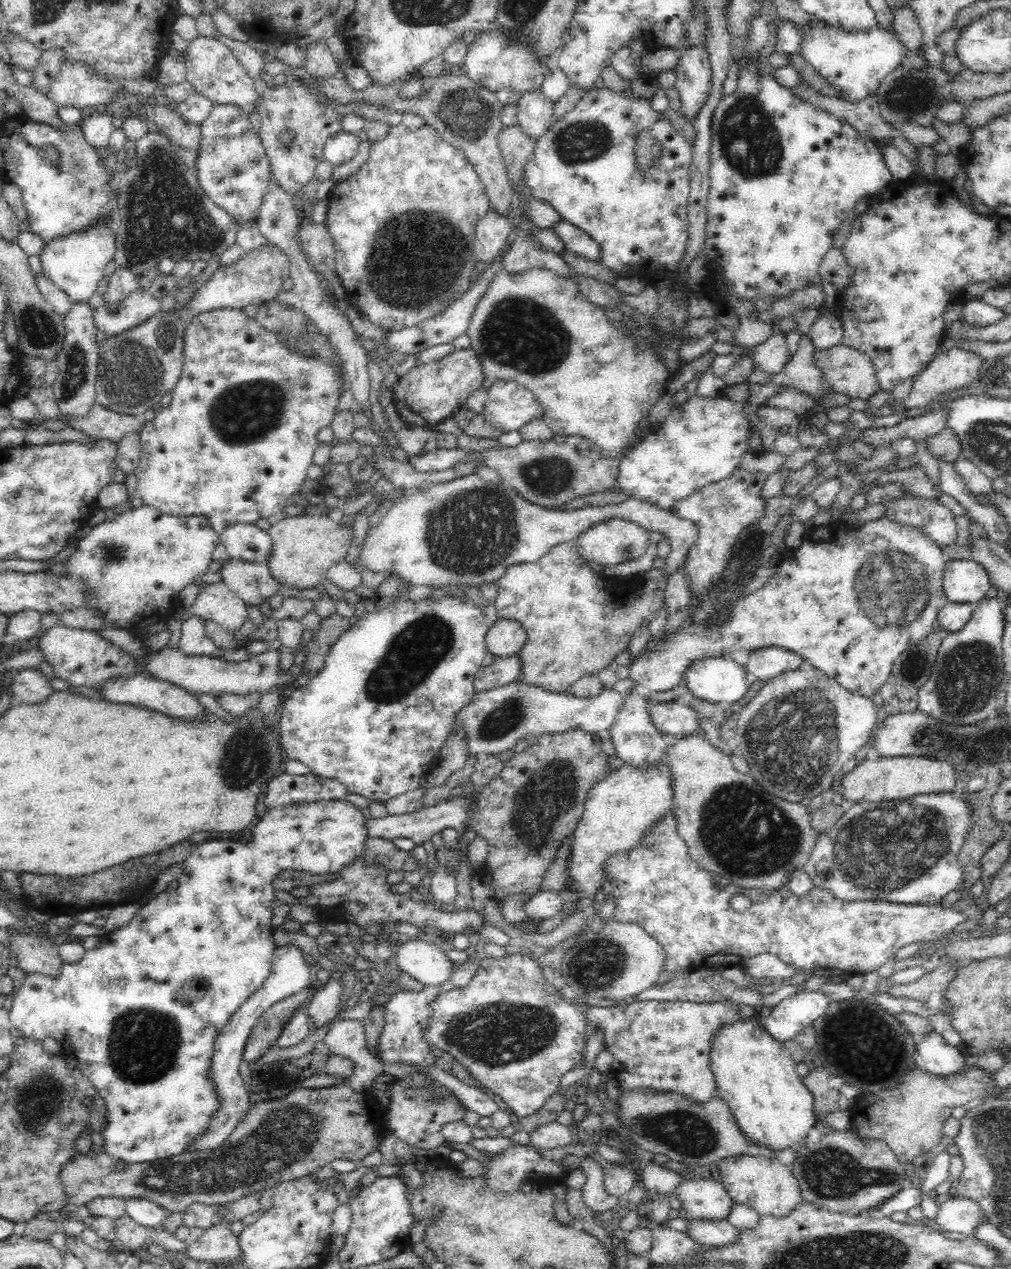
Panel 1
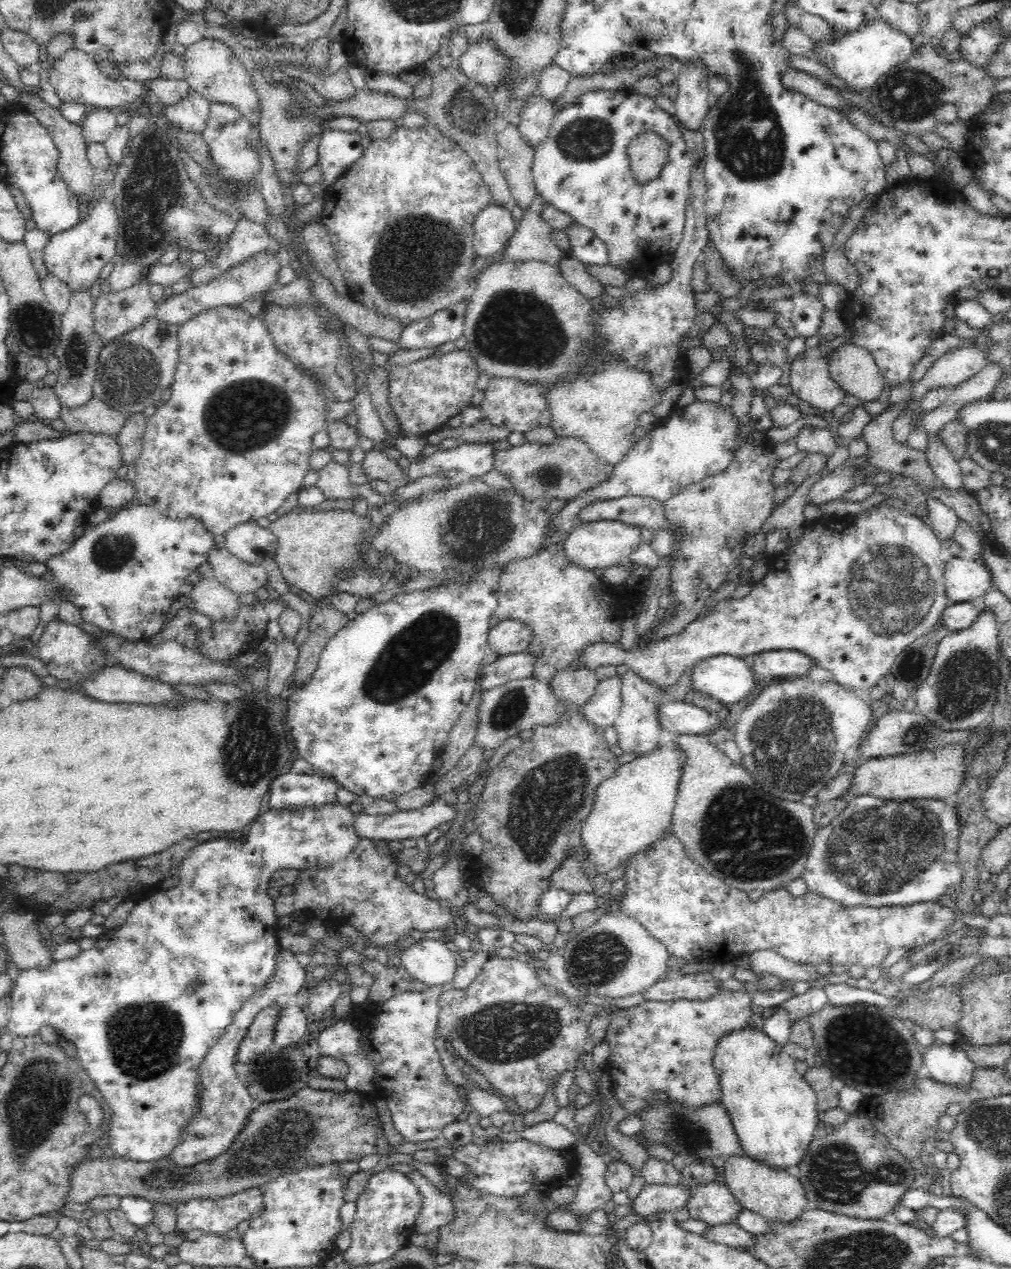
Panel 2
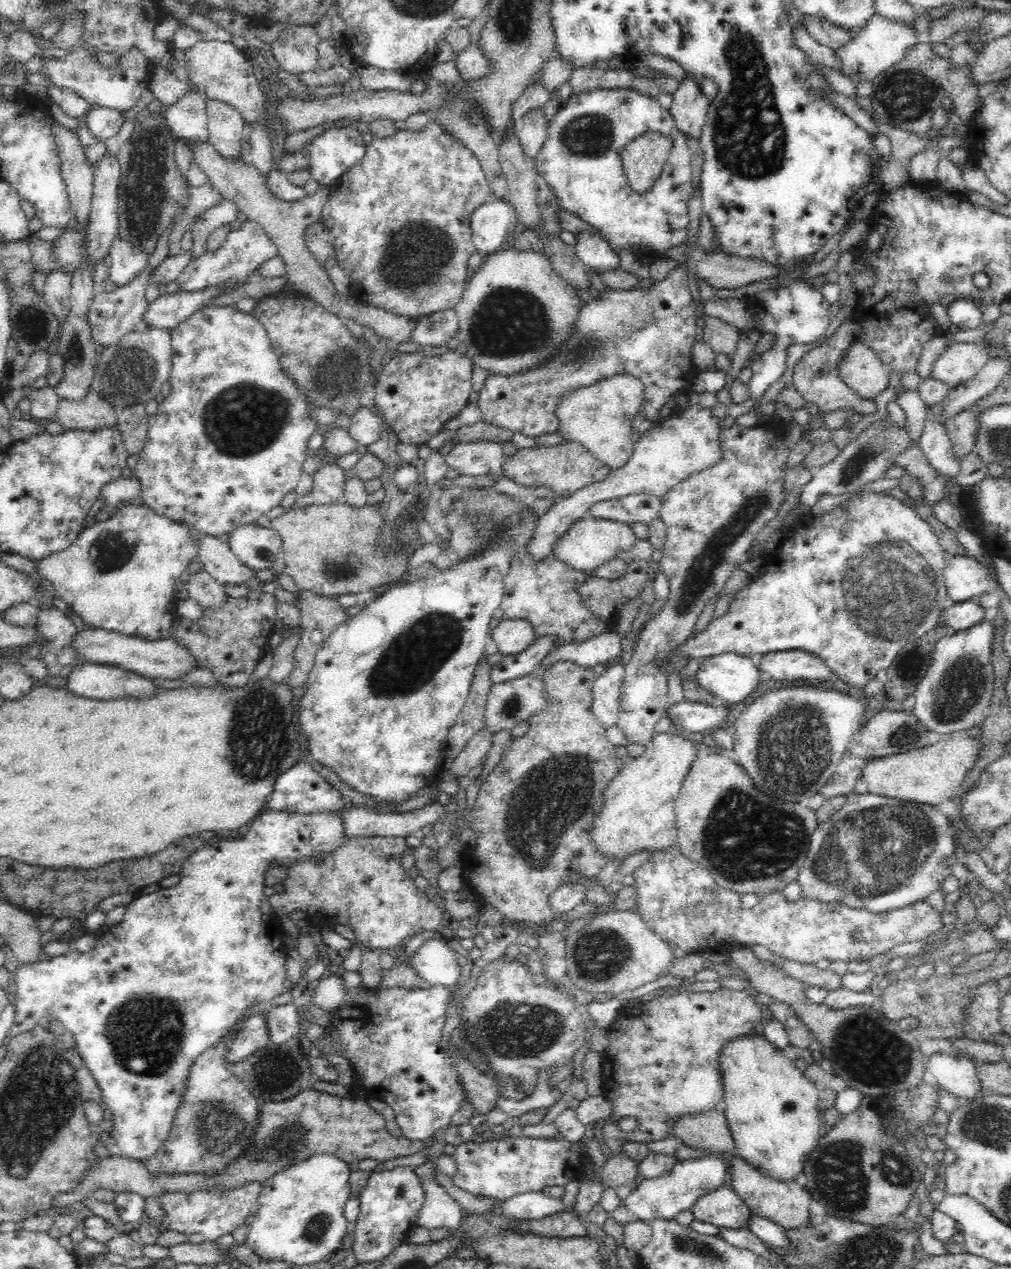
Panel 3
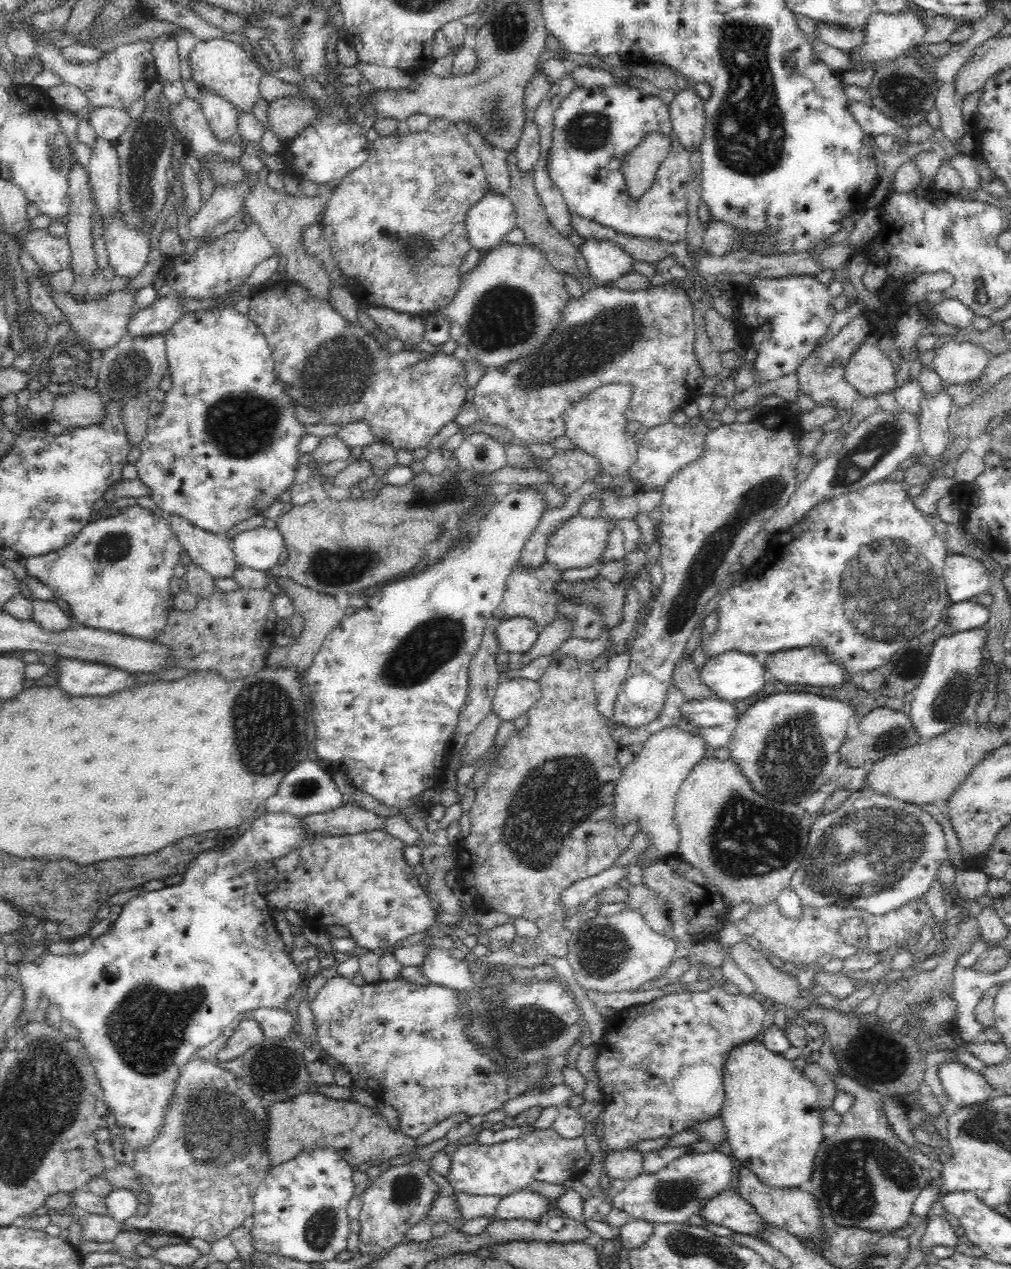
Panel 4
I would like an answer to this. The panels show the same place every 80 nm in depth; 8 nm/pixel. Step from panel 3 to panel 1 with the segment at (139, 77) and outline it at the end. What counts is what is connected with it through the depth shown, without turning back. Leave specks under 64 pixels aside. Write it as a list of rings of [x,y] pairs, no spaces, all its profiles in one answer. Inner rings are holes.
[[[64,61],[58,76],[50,82],[47,96],[56,108],[73,106],[81,111],[86,106],[99,108],[113,102],[118,87],[121,87],[119,82],[110,84],[102,80],[82,63]]]

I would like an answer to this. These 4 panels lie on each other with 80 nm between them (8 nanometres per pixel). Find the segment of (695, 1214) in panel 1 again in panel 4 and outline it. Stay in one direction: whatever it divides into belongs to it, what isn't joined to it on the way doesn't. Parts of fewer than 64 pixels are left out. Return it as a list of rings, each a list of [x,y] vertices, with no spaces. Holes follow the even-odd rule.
[[[734,1188],[724,1189],[710,1200],[702,1202],[698,1215],[708,1223],[726,1226],[731,1231],[752,1236],[760,1234],[760,1226],[764,1221]]]

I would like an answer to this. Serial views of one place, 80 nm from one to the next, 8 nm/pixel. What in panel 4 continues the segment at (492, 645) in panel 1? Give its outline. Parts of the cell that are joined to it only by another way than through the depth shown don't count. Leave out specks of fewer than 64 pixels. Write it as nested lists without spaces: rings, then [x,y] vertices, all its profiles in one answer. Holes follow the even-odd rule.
[[[514,617],[500,620],[495,630],[499,650],[509,652],[512,657],[528,652],[540,630],[536,623],[526,617]]]

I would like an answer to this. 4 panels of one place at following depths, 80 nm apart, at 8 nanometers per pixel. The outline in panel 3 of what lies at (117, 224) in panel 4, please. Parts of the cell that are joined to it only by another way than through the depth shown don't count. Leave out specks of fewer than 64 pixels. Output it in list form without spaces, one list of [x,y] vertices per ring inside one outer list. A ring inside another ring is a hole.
[[[118,239],[113,240],[110,254],[111,266],[108,270],[108,279],[116,287],[130,284],[147,265],[148,255],[140,248],[132,248],[130,242]]]

